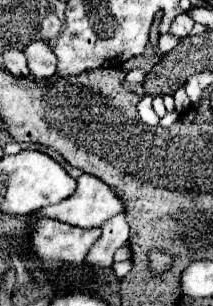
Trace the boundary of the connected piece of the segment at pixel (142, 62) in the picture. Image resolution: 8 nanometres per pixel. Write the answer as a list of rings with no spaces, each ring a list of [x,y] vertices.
[[[155,42],[155,44],[149,44],[149,48],[147,48],[143,54],[133,57],[125,66],[121,66],[121,68],[125,68],[125,70],[141,69],[145,70],[146,73],[149,73],[151,68],[157,64],[155,46],[157,46],[157,42]]]

